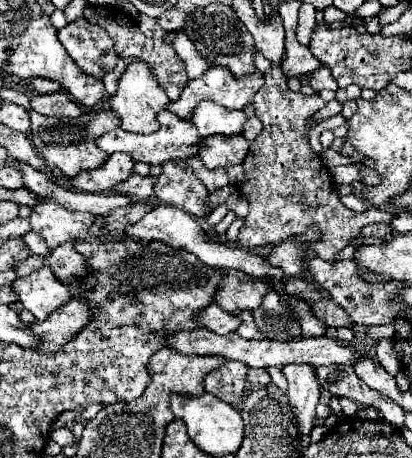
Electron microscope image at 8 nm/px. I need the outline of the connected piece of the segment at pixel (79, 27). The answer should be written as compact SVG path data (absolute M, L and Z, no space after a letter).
M78 18L58 30L58 40L76 62L82 72L102 80L106 72L112 72L118 62L118 52L112 46L112 40L104 28Z

